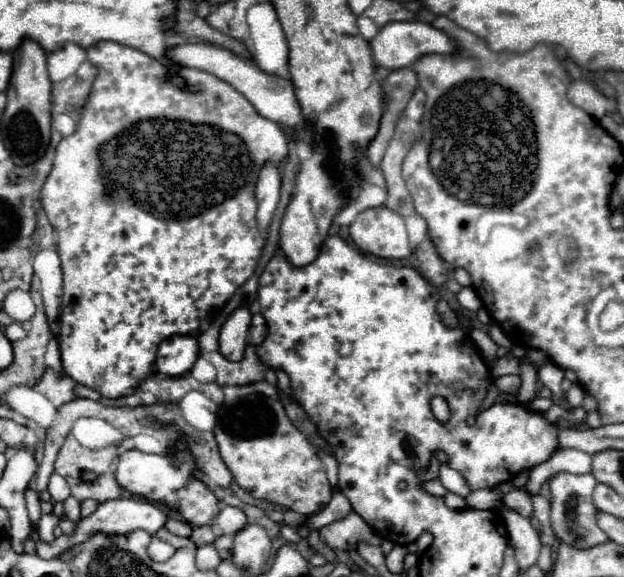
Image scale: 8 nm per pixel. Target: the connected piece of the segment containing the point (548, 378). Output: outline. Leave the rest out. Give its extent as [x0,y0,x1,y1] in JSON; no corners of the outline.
[538,362,564,398]

